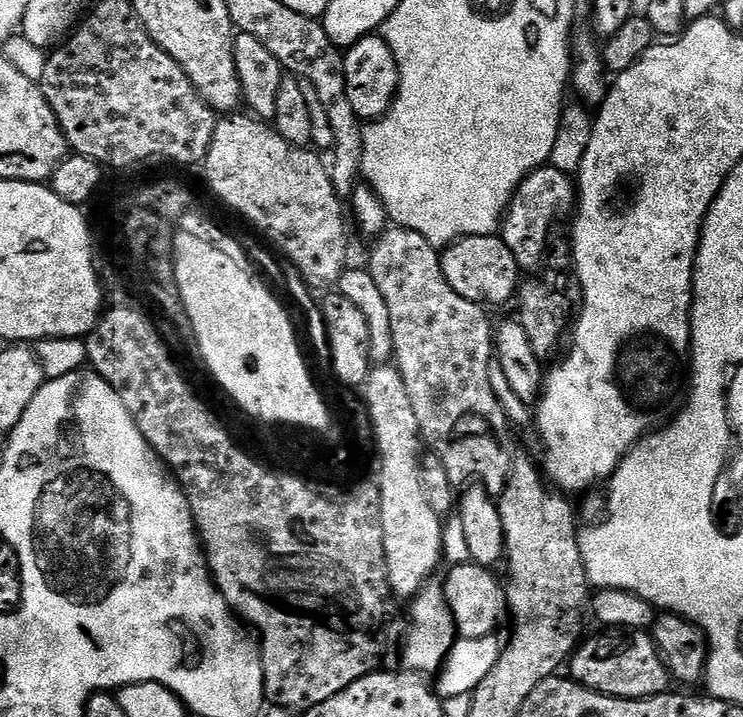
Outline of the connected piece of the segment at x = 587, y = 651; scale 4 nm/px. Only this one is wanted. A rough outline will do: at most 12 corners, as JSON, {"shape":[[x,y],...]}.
{"shape":[[612,630],[577,647],[571,679],[604,696],[669,691],[644,630]]}

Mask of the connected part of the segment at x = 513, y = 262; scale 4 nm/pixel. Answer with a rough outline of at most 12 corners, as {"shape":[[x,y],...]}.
{"shape":[[499,235],[440,254],[456,294],[486,308],[515,297],[517,260]]}

